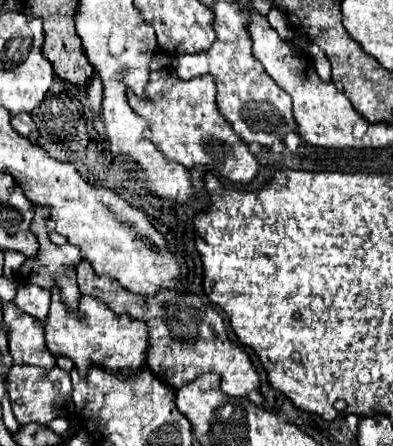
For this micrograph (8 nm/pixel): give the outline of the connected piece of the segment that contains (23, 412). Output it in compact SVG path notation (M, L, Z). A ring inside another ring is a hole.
M13 364L9 374L7 374L7 394L11 400L11 408L15 418L21 424L49 424L53 418L57 418L57 410L59 416L75 416L75 406L71 404L71 378L69 372L65 372L63 368L55 366L49 372L37 366L29 366L29 364Z

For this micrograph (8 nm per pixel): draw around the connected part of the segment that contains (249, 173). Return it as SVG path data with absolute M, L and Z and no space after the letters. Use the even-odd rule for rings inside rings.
M167 68L151 72L145 100L133 92L127 92L127 102L135 114L147 120L147 140L151 140L169 160L175 160L185 168L211 166L209 170L219 172L231 182L247 184L251 178L255 178L259 164L249 152L247 144L235 136L227 122L223 122L223 116L215 104L215 82L211 76L179 80L175 72Z

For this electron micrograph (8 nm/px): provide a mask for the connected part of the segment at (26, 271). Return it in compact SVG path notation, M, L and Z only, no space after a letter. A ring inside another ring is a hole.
M35 206L35 216L33 216L33 222L31 222L31 232L37 236L37 242L39 242L39 250L35 256L27 258L17 274L17 282L19 284L37 284L45 290L53 290L53 288L59 288L59 294L63 298L63 304L67 306L67 310L75 312L77 306L79 306L79 288L77 288L77 282L75 282L75 268L77 264L81 262L81 256L79 256L79 248L75 248L73 244L65 244L65 246L57 246L49 240L49 216L51 216L51 208L49 206Z

